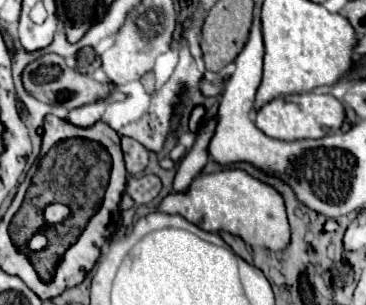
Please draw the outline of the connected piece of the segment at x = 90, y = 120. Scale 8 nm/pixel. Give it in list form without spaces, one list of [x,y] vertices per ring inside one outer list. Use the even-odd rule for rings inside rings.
[[[98,99],[98,101],[94,101],[94,103],[76,107],[76,109],[68,111],[66,121],[70,121],[70,123],[76,125],[76,127],[90,127],[90,125],[94,125],[96,121],[102,119],[108,101],[110,101],[110,99]]]

